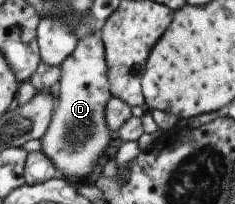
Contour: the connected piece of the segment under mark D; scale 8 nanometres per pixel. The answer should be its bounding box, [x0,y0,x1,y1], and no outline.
[39,33,114,178]

